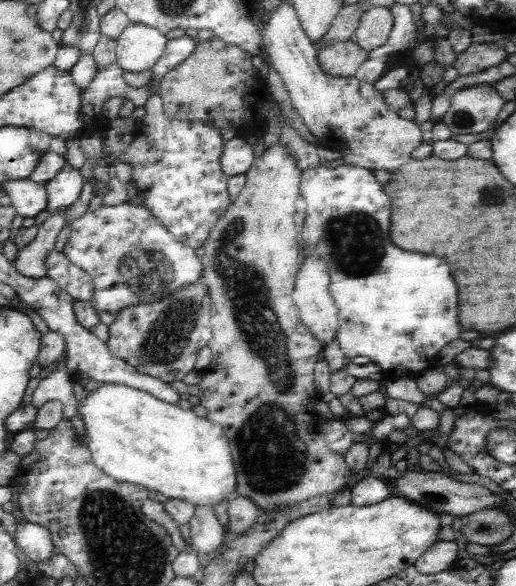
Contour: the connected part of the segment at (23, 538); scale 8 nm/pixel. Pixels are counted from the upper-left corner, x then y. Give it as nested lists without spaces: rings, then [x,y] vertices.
[[[16,519],[16,544],[20,546],[26,555],[35,563],[40,564],[40,562],[50,560],[50,558],[56,554],[56,550],[49,530],[27,519]]]

